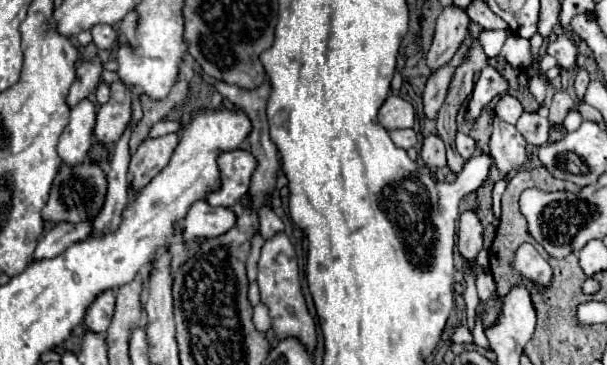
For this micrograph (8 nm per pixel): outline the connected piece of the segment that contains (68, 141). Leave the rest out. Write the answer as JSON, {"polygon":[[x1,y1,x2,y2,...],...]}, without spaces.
{"polygon":[[81,100,81,104,71,110,71,120,57,144,57,154,63,164,77,166,87,160,93,142,93,116,95,106,89,100]]}

